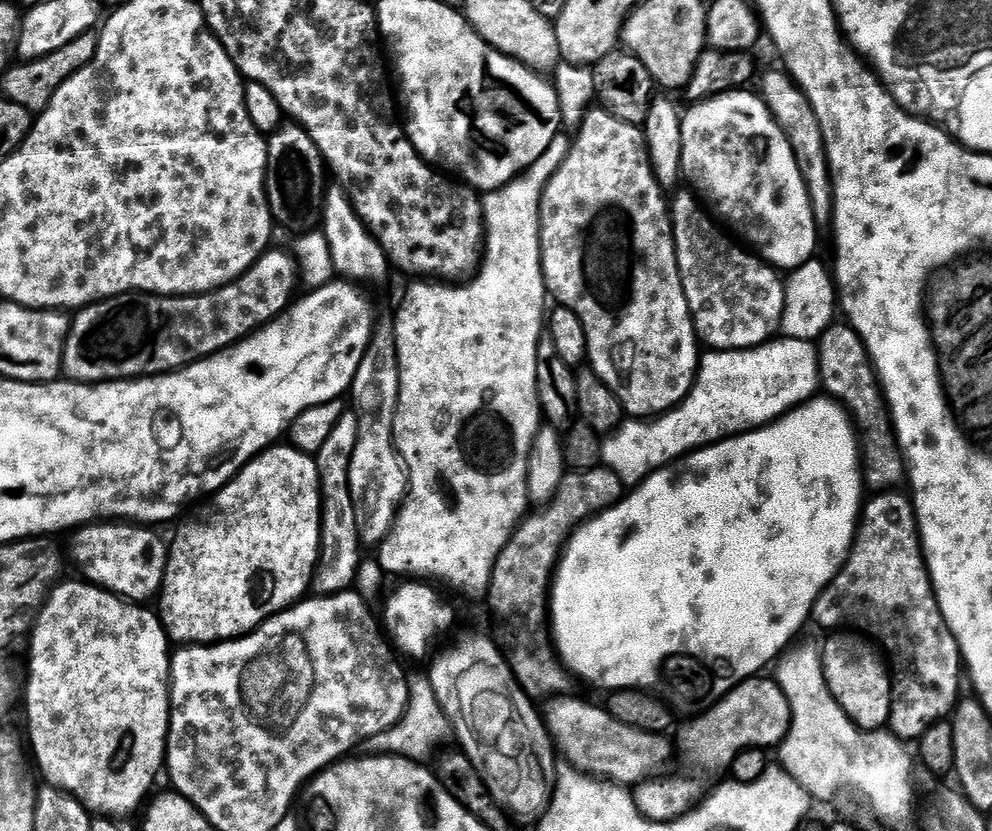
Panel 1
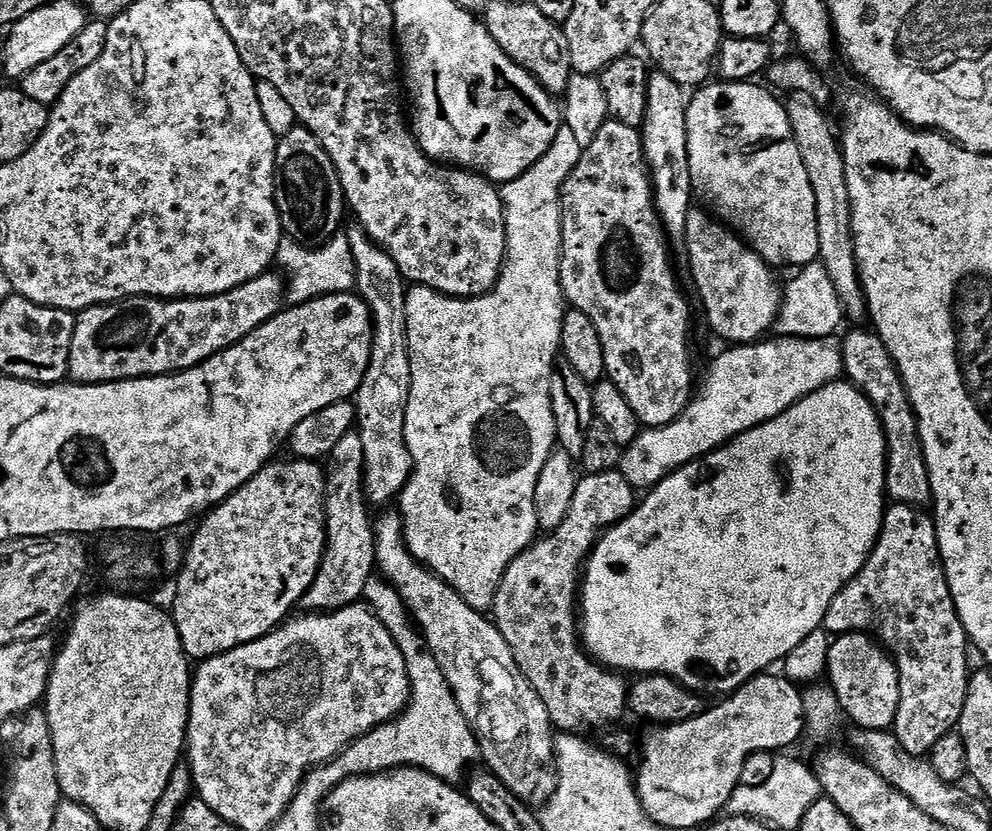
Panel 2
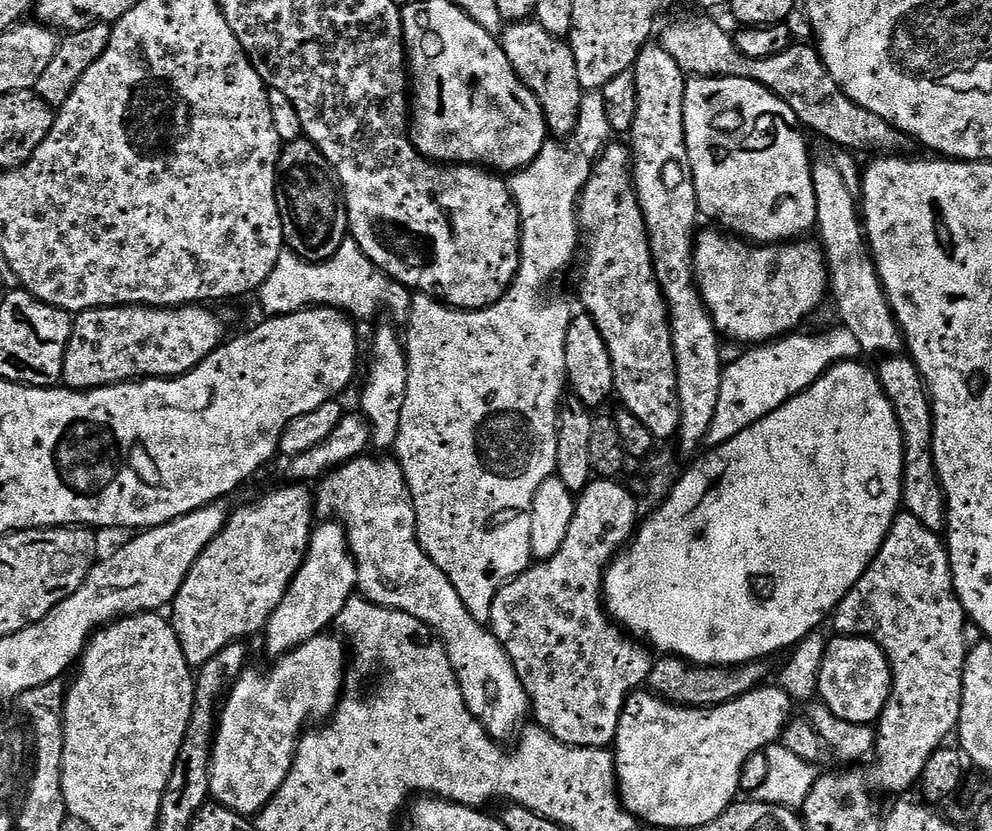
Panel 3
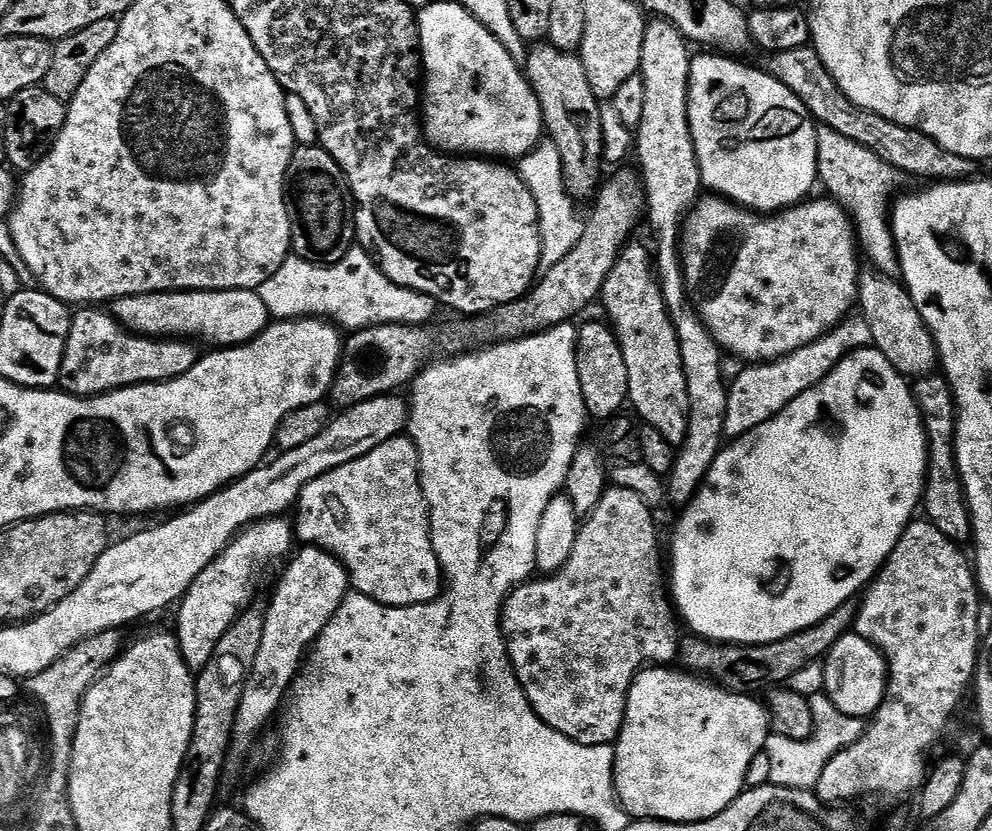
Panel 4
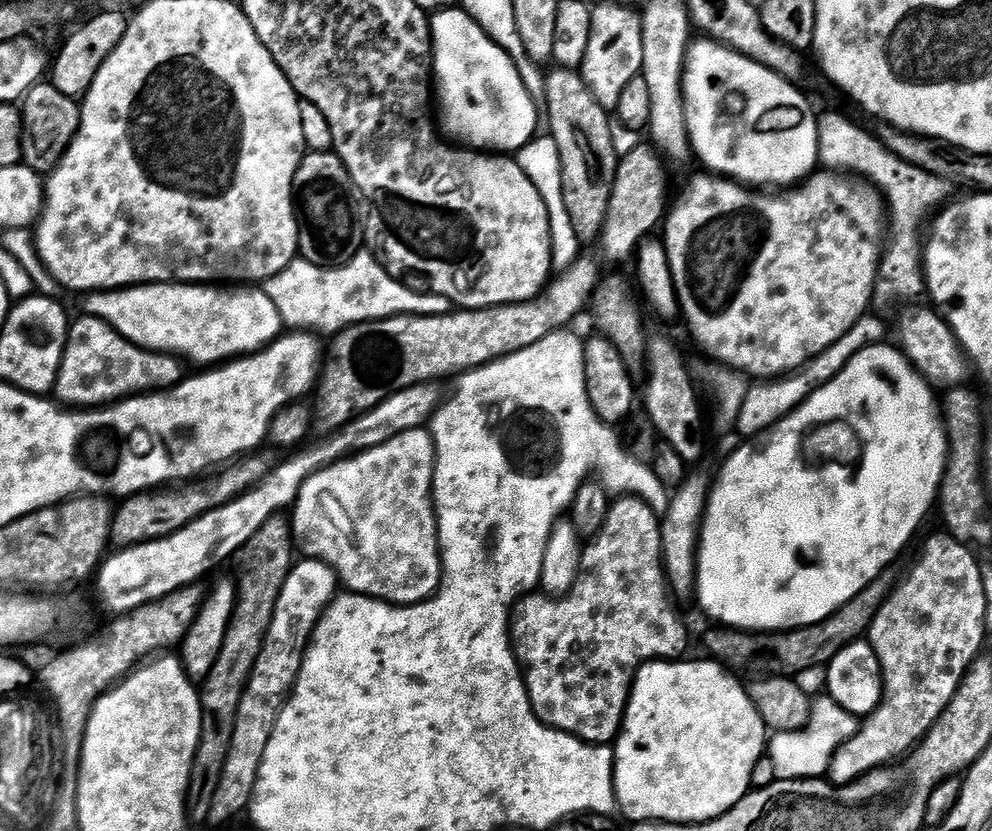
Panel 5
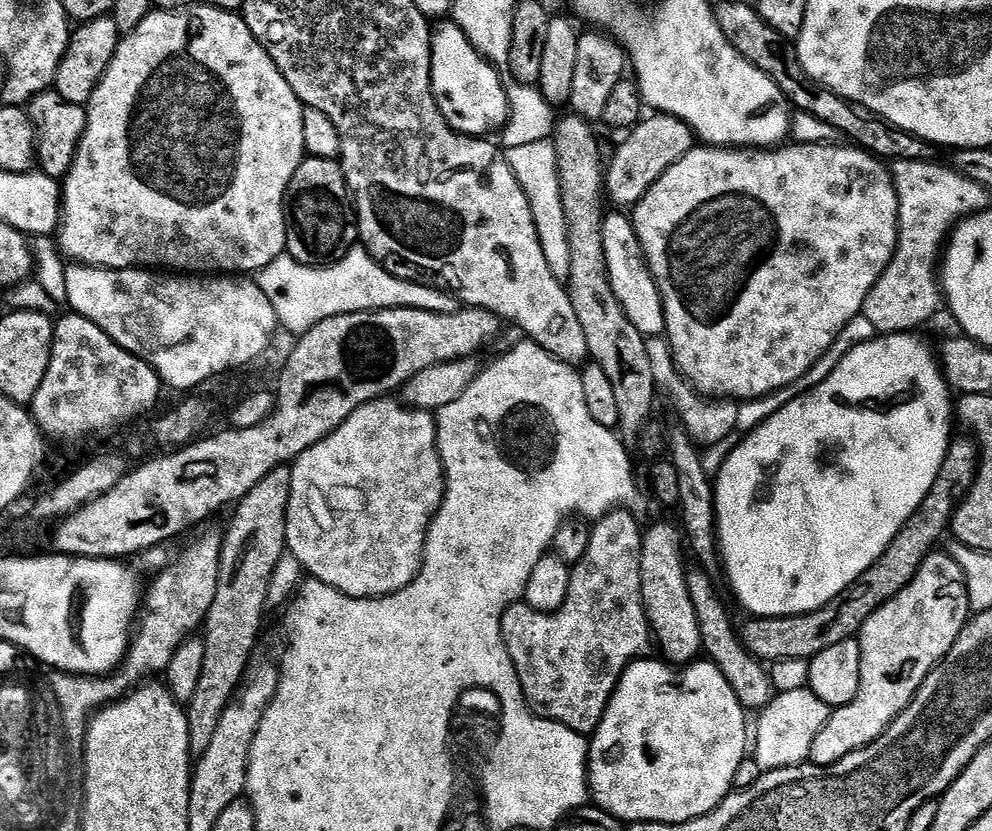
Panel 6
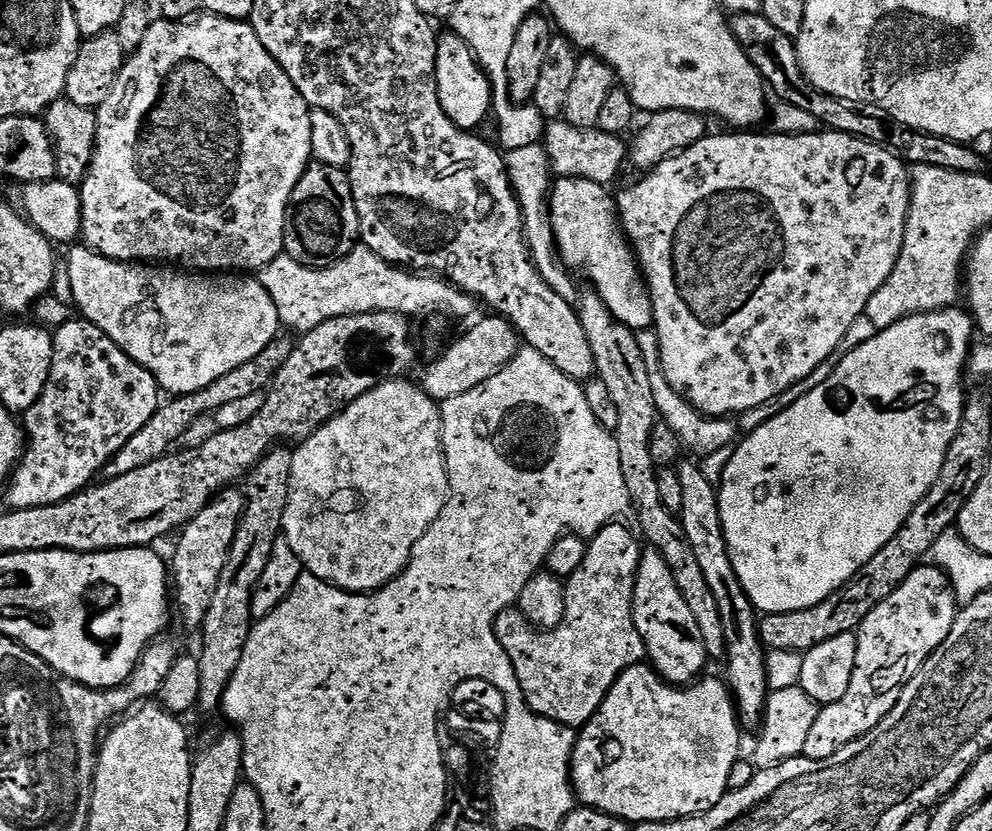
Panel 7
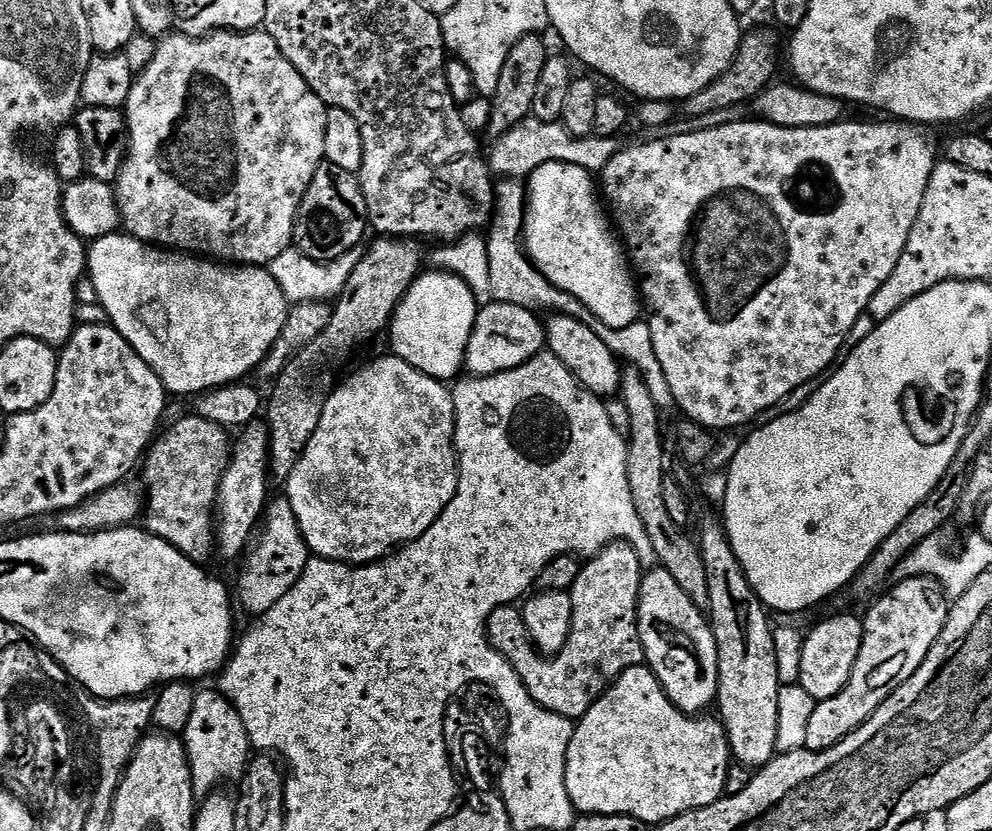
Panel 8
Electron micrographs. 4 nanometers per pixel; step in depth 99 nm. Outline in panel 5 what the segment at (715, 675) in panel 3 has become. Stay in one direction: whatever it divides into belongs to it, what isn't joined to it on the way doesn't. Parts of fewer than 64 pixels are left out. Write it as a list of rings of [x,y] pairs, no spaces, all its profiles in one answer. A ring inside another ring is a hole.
[[[881,574],[874,582],[867,584],[857,596],[850,598],[850,602],[841,606],[833,616],[805,628],[753,634],[747,630],[733,630],[727,626],[712,626],[704,636],[704,648],[708,651],[705,653],[733,669],[753,668],[756,674],[795,677],[797,673],[811,667],[826,666],[847,644],[861,639],[893,588],[894,580],[891,580],[888,574]]]

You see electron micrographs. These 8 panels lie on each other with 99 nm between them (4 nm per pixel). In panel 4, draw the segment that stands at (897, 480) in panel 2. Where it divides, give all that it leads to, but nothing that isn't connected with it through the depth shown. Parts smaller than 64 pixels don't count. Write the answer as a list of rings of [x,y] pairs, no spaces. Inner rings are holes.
[[[940,374],[919,377],[915,381],[914,391],[916,405],[924,417],[924,431],[928,433],[928,478],[924,485],[922,512],[928,523],[942,530],[946,538],[964,542],[967,536],[969,539],[973,535],[973,530],[964,481],[960,479],[960,469],[956,464],[956,398],[947,379]]]

